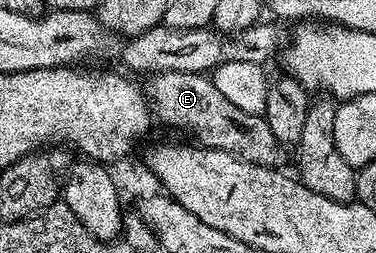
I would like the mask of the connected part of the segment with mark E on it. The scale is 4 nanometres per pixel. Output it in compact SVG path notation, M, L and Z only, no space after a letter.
M167 71L152 74L146 81L149 82L144 82L143 92L152 116L181 133L190 133L198 146L227 151L240 161L267 169L277 169L284 163L286 146L275 139L264 116L239 111L239 107L219 95L215 83L206 74Z

